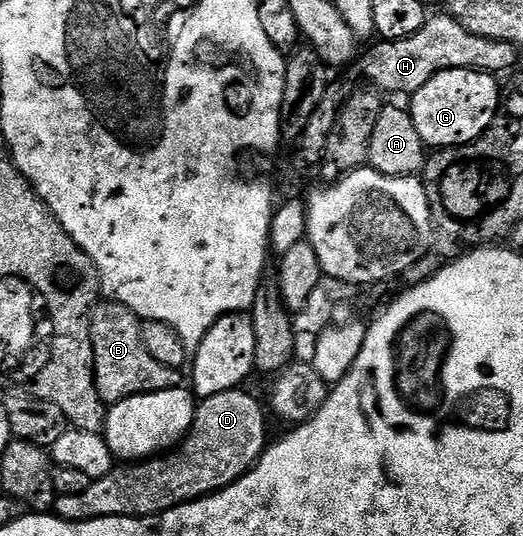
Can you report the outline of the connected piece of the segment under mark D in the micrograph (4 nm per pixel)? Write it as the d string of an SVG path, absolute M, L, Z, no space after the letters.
M240 388L232 391L225 391L224 394L212 395L205 397L201 403L194 409L194 421L189 432L186 433L184 439L173 450L167 451L165 454L159 454L153 458L147 458L141 462L126 462L121 466L116 466L108 474L104 474L104 478L92 480L88 486L88 490L84 490L84 494L68 494L67 496L58 496L54 501L53 511L61 516L64 520L95 520L96 518L112 518L113 516L161 516L163 512L172 510L177 504L184 504L191 500L201 500L203 496L208 496L212 492L218 492L221 488L228 487L232 482L236 482L246 472L253 468L250 463L252 458L259 457L256 455L258 448L266 448L266 424L264 416L259 411L257 400L246 391Z

